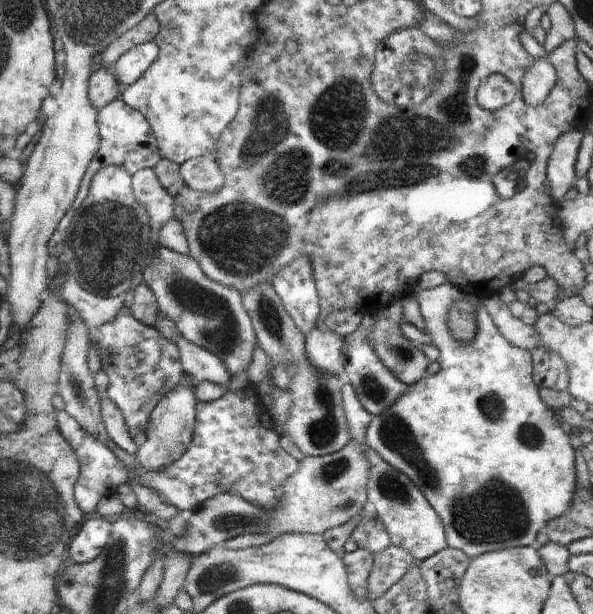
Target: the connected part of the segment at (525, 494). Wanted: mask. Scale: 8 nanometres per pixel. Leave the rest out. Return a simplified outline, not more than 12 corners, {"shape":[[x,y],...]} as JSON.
{"shape":[[415,289],[439,351],[366,429],[474,558],[572,510],[575,449],[479,299]]}

